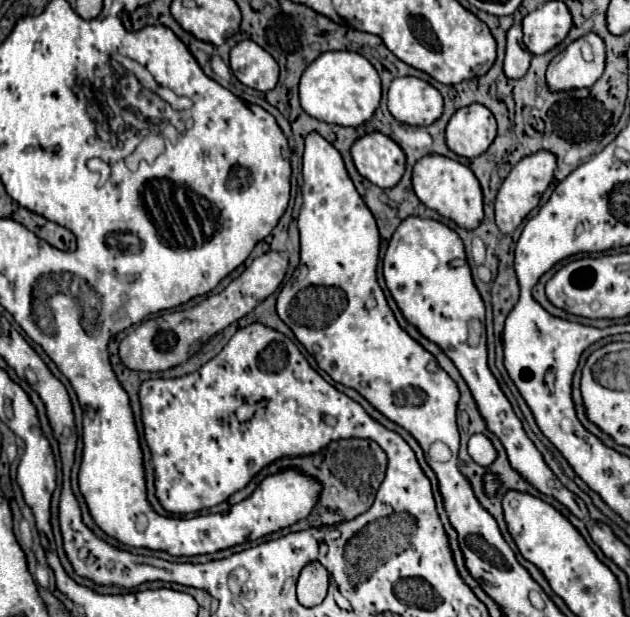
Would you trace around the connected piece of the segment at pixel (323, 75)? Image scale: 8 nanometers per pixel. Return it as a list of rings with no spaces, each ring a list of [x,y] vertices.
[[[325,52],[303,72],[299,96],[309,116],[329,124],[359,126],[373,116],[381,102],[381,78],[371,62],[357,52]]]

